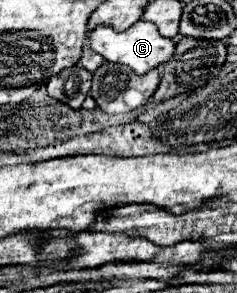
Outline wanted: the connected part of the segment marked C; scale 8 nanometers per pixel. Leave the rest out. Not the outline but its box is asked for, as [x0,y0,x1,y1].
[89,20,177,74]

